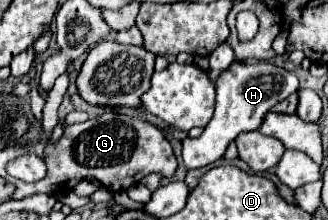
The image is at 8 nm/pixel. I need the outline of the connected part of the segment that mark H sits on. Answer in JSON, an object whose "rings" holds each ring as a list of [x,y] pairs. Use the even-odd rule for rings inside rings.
{"rings":[[[259,62],[259,64],[235,64],[229,70],[225,70],[217,82],[217,104],[215,114],[211,122],[205,126],[203,134],[199,138],[185,138],[183,140],[183,162],[185,168],[201,168],[215,160],[219,160],[229,142],[237,138],[239,132],[257,130],[261,126],[263,116],[281,100],[285,100],[289,94],[297,92],[299,80],[293,72],[287,72],[271,62]]]}

